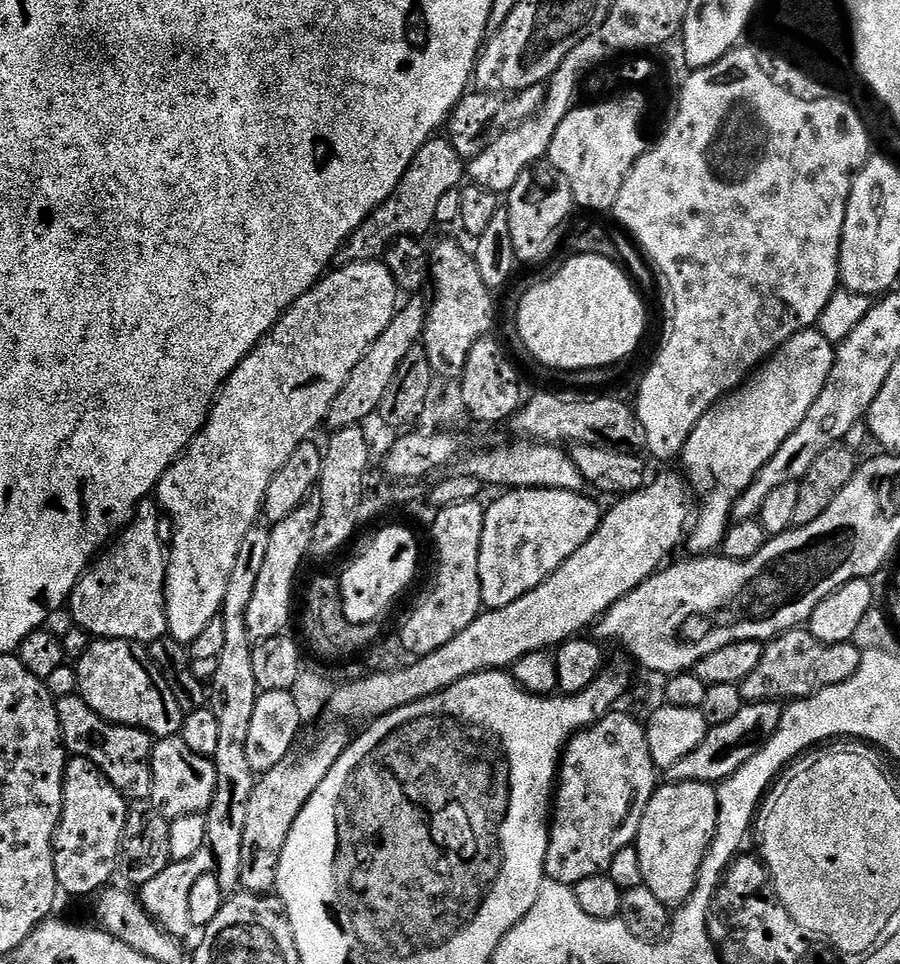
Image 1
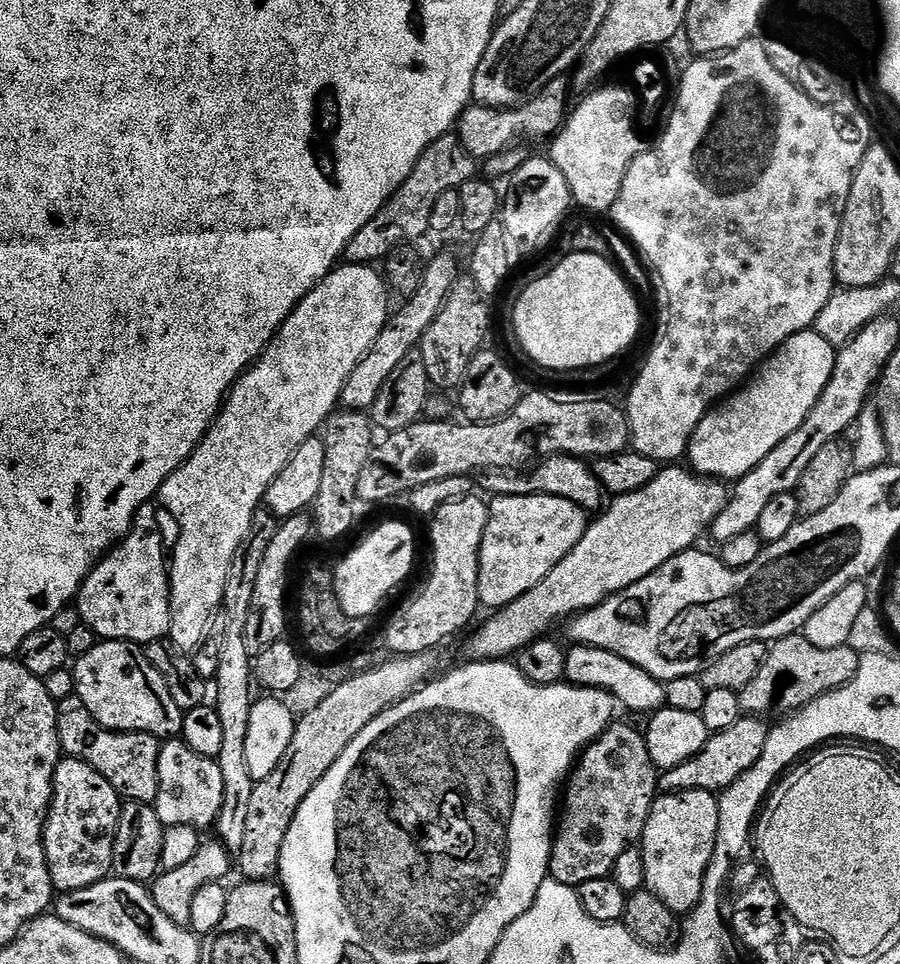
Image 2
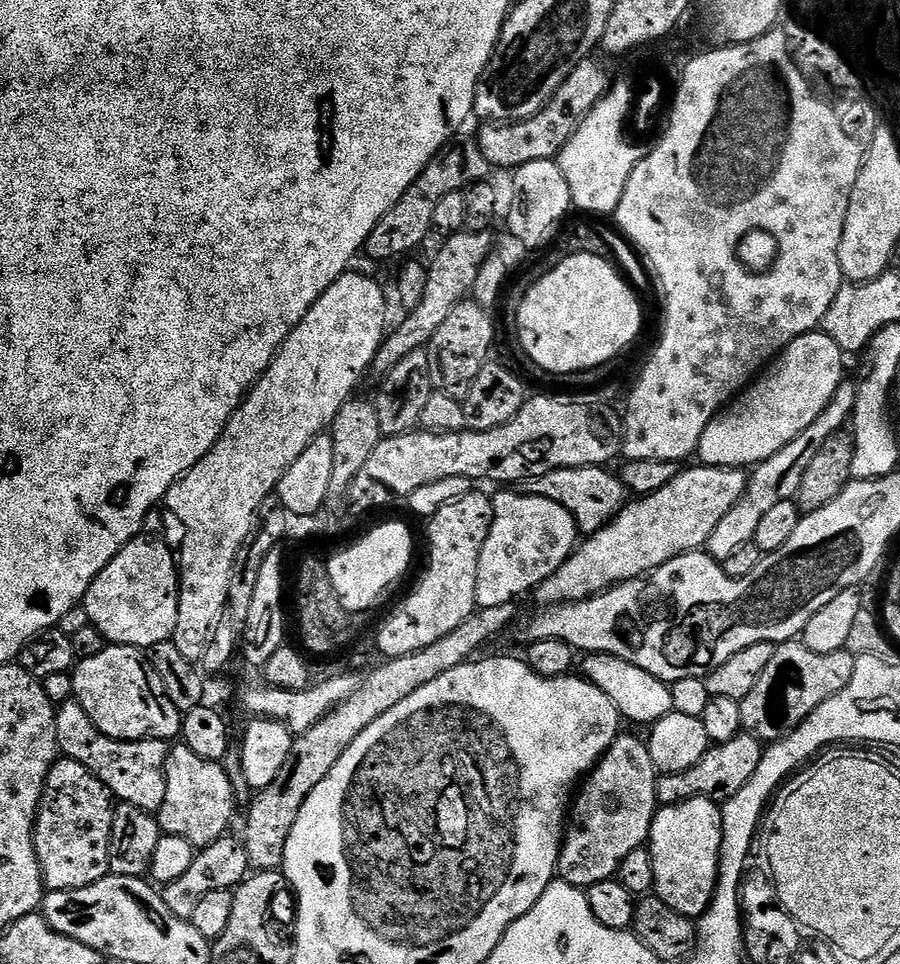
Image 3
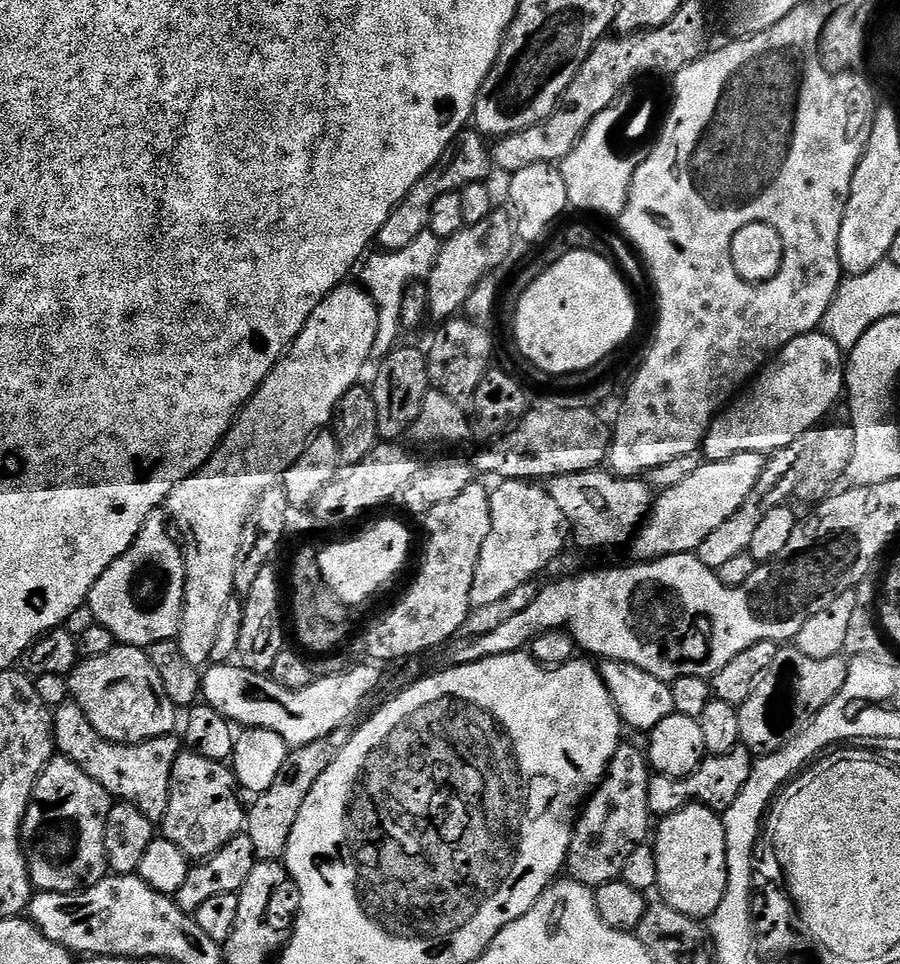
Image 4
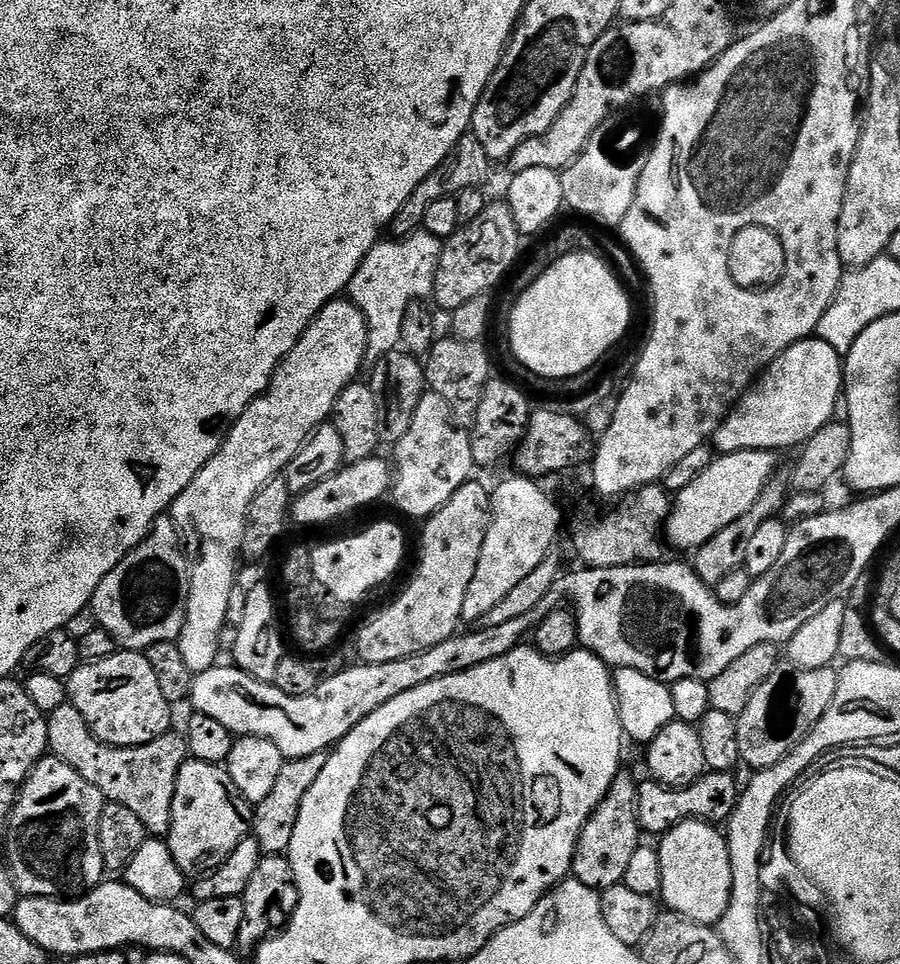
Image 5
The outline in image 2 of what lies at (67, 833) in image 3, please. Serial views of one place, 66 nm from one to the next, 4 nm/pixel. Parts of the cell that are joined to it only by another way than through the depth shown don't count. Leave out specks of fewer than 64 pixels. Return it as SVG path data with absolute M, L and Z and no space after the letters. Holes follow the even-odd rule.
M69 756L61 759L52 779L52 805L48 811L48 820L44 823L44 853L50 870L53 889L63 894L94 886L99 880L109 879L114 854L114 838L120 821L122 797L86 762Z

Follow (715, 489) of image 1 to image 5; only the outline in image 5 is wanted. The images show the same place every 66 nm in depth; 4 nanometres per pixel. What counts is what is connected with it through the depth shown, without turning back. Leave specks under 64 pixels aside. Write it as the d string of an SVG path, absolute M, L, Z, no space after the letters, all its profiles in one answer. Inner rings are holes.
M819 338L799 340L779 358L736 401L716 427L714 448L717 453L746 450L781 450L803 446L822 426L833 419L836 403L842 400L844 365L841 353Z

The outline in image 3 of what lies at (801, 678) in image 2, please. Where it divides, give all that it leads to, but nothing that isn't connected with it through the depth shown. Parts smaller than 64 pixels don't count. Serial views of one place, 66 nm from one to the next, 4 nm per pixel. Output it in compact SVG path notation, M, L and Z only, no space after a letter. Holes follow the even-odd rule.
M800 638L776 645L774 658L766 665L762 678L758 678L754 690L739 701L741 729L751 732L761 742L775 742L789 736L822 702L846 690L850 678L854 678L855 665L856 657L847 650L818 654Z

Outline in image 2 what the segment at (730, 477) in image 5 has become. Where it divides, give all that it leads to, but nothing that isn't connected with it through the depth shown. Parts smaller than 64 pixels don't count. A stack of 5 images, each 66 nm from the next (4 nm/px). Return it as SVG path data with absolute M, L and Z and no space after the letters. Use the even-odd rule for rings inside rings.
M680 466L661 467L650 486L642 486L642 490L634 490L634 494L615 497L611 501L612 506L606 512L601 511L601 516L589 523L582 542L578 542L578 546L574 546L574 550L570 550L570 554L566 554L566 558L562 558L562 562L558 562L558 566L554 566L554 570L550 570L550 574L546 574L546 578L542 578L534 590L526 590L522 598L489 615L492 617L468 640L468 652L472 655L469 657L476 662L515 657L527 644L547 637L551 633L548 631L559 620L567 622L573 616L598 606L608 597L634 586L634 582L642 582L642 578L654 574L654 570L670 562L670 558L689 551L695 545L692 543L711 529L714 518L722 514L729 489L719 479L701 478L687 467L676 467Z

